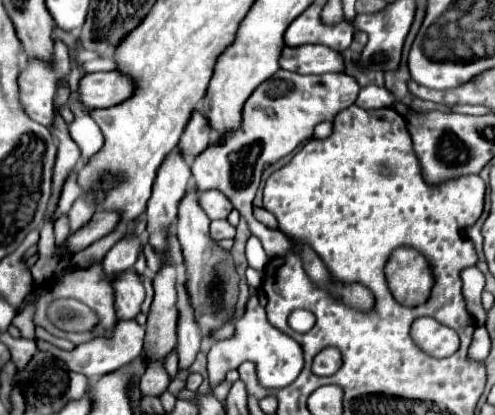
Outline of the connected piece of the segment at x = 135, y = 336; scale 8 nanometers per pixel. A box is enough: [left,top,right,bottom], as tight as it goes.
[34,320,144,382]

